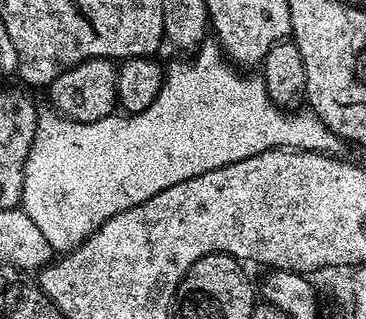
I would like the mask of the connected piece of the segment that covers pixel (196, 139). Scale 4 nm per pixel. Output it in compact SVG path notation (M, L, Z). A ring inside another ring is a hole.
M204 42L199 45L197 51L190 58L183 58L180 64L175 64L172 68L168 67L165 72L163 89L157 94L153 106L144 112L134 114L112 114L101 118L97 122L82 124L76 120L68 120L66 116L55 110L45 110L38 113L36 122L35 137L32 140L31 149L24 166L24 184L21 207L23 211L33 218L37 230L45 234L45 242L56 253L66 254L75 248L80 248L82 244L91 237L105 221L121 214L121 210L129 210L138 204L144 204L153 194L161 194L161 190L169 190L169 186L177 186L177 182L185 182L194 176L205 174L209 170L217 170L221 166L229 166L233 162L241 162L241 158L253 158L262 152L268 152L274 148L286 148L288 150L298 150L301 152L321 152L324 154L338 153L341 141L338 136L334 136L328 128L319 121L318 116L310 110L284 110L278 108L269 98L267 88L258 75L243 77L238 67L232 64L223 55L223 49L215 42Z

